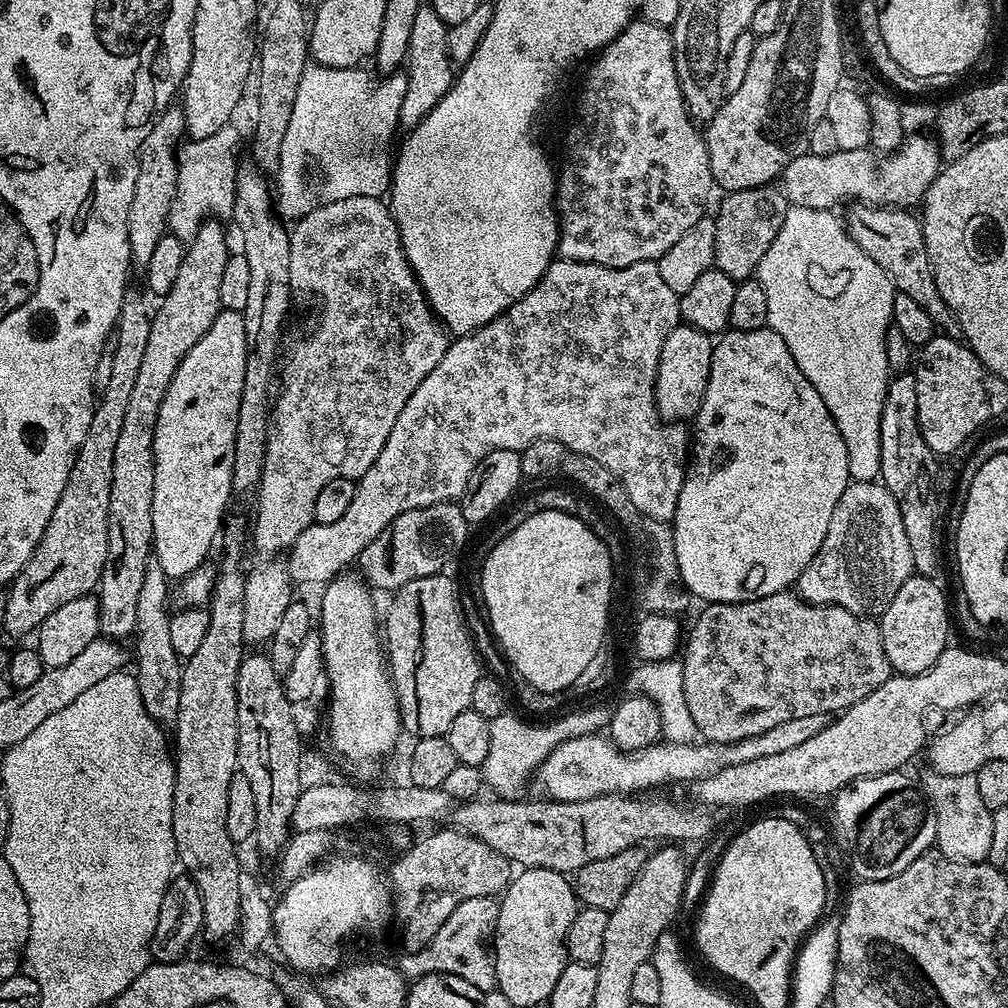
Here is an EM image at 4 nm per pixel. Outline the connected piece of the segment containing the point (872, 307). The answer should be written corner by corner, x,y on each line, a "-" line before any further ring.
789,207
786,218
782,222
782,230
778,230
778,238
774,238
774,242
770,242
770,250
766,250
766,254
762,254
762,262
756,268
755,279
760,281
762,290
766,290
768,327
777,332
782,338
782,342
786,342
786,350
790,350
790,354
794,354
794,362
798,362
798,370
802,370
802,374
806,374
810,386
814,386
814,390
818,390
818,394
822,394
822,402
826,402
826,410
830,410
830,414
842,434
842,442
846,442
849,477
853,481
875,481
879,477
880,463
882,462
882,442
880,441
882,402
886,402
886,390
890,379
890,369
886,362
886,334
892,324
894,298
898,293
896,287
890,282
886,270
882,270
882,266
878,266
878,262
874,262
874,258
870,258
870,254
866,254
866,250
862,250
862,246
858,246
858,242
854,242
854,238
850,238
845,221
841,217
839,220
835,216
836,214
835,211
827,208

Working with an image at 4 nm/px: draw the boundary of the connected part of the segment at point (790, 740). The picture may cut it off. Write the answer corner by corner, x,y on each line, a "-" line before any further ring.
806,714
802,718
790,718
790,722
781,722
766,734
758,734
742,742
733,744
657,742
631,754
616,747
604,734
575,736
559,744
541,762
538,781
540,780
540,788
544,791
541,793
549,800
578,802
615,792
640,794
643,793
640,792
643,788
656,788
659,784
672,784
675,780
695,782
701,776
713,776
718,770
726,770
726,766
738,766
754,758
770,758
770,754
783,754
785,750
794,750
794,746
802,746
802,742
814,738
814,734
821,732
829,722
829,714

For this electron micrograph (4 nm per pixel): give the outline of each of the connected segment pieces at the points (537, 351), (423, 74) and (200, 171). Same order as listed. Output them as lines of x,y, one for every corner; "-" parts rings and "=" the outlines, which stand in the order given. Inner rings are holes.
553,259
552,265
544,272
542,279
529,290
518,302
514,302
500,316
496,316
486,326
482,326
476,332
453,339
449,343
446,354
442,354
442,362
422,378
422,386
410,394
410,402
402,406
402,414
398,414
398,422
394,422
394,430
390,430
390,438
386,438
386,446
382,446
382,454
356,481
354,490
354,502
346,509
346,514
338,518
338,522
326,522
325,524
312,523
292,543
286,553
286,567
293,581
304,584
327,585
328,581
335,580
345,571
347,564
355,565
360,559
362,550
398,518
398,514
406,514
406,510
414,510
422,506
434,506
435,504
447,504
459,501
464,495
466,486
470,482
470,474
493,450
514,450
521,452
530,442
538,438
554,438
562,442
568,452
590,455
602,462
606,469
613,472
620,480
630,499
641,512
642,516
649,520
671,521
678,506
678,494
682,494
682,482
686,475
686,469
690,463
690,432
683,423
665,422
660,418
660,412
656,409
656,375
658,374
658,358
662,358
662,346
666,338
681,323
680,297
677,292
670,290
666,282
662,282
662,274
658,274
658,266
655,262
634,262
634,266
625,268
603,268
600,264
587,264
577,260
=
422,6
414,18
414,26
410,30
410,46
406,61
406,98
402,98
400,123
405,129
415,128
430,110
450,90
454,81
454,65
448,53
449,25
438,18
438,14
430,6
-
453,71
453,72
452,72
=
229,122
217,133
210,134
209,138
189,139
181,143
176,156
178,178
175,201
171,203
168,215
167,229
171,235
187,242
196,236
197,230
207,218
226,218
231,215
236,193
239,136
235,123

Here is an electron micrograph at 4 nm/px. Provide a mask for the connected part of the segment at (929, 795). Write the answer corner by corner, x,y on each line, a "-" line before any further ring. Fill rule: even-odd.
925,771
922,791
927,799
932,817
936,819
935,851
946,858
963,864
983,864
990,854
990,842
994,830
993,812
978,794
975,775
938,774

